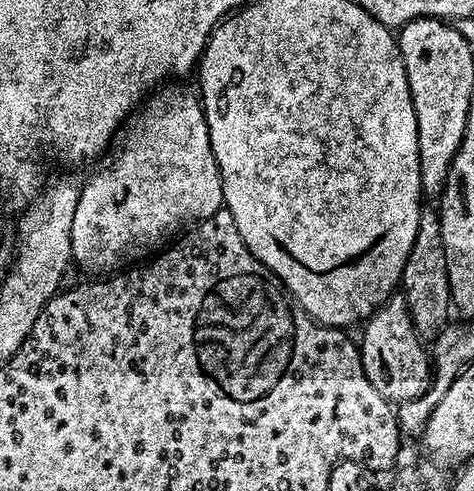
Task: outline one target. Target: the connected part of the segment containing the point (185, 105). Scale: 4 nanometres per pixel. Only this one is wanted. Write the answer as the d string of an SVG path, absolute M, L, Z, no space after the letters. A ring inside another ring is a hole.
M169 88L158 89L153 96L157 98L150 97L136 111L135 117L128 123L129 131L128 126L124 131L121 151L98 174L84 179L69 235L73 262L89 273L86 275L109 276L124 271L156 255L190 224L210 218L224 207L223 180L219 176L215 152L211 152L211 136L204 109L200 101L194 95L192 98L187 91L165 89Z

